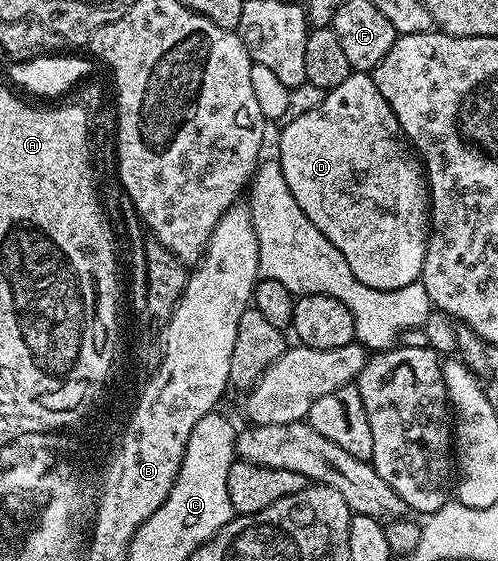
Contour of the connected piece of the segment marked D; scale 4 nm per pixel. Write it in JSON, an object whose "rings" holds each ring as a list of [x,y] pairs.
{"rings":[[[366,72],[350,73],[348,80],[344,80],[344,84],[326,91],[323,103],[319,107],[302,116],[296,116],[295,119],[287,121],[283,126],[276,161],[284,172],[284,180],[288,180],[288,188],[292,188],[292,196],[296,196],[296,204],[300,204],[300,208],[304,208],[304,216],[308,216],[308,220],[312,220],[312,224],[316,224],[316,228],[320,228],[320,232],[324,232],[324,236],[328,236],[328,240],[332,240],[332,244],[336,244],[336,248],[340,248],[340,256],[344,256],[344,260],[348,260],[348,268],[352,268],[356,280],[368,284],[368,288],[377,290],[395,290],[419,281],[422,277],[422,265],[426,255],[426,239],[430,233],[428,179],[415,151],[408,145],[392,108],[388,108],[388,100],[384,100],[384,96],[380,96],[380,88],[376,88],[373,77]]]}

